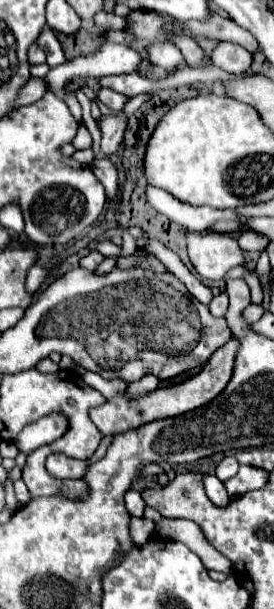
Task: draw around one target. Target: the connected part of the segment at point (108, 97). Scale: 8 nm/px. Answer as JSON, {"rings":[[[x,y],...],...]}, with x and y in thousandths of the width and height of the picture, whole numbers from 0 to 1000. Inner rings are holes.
{"rings":[[[376,143],[376,146],[354,153],[354,159],[361,159],[398,179],[427,179],[427,182],[442,182],[449,172],[456,172],[456,166],[464,166],[464,159],[420,153],[420,149],[398,146],[398,143]]]}

